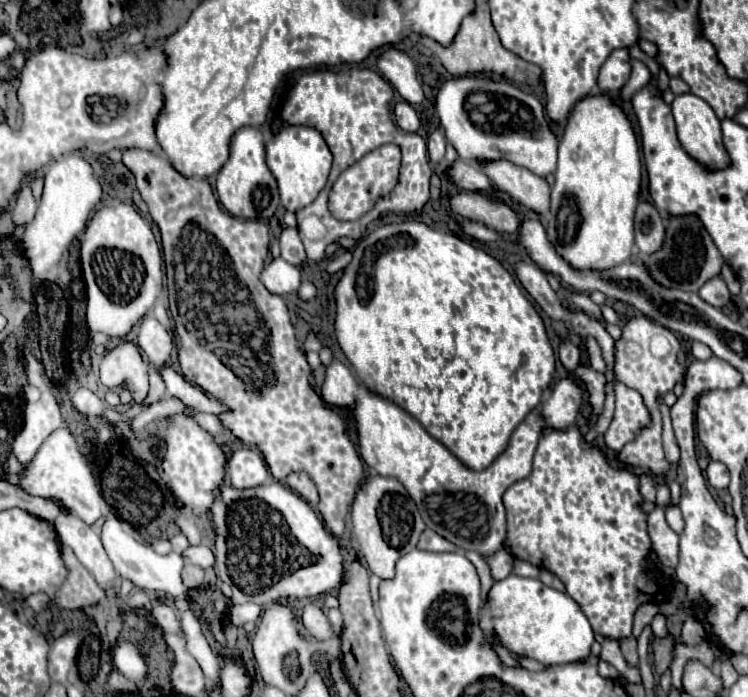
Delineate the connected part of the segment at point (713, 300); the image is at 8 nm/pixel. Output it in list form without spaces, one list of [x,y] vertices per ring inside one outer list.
[[[714,277],[712,281],[708,281],[700,291],[698,295],[710,303],[712,307],[720,307],[720,305],[726,305],[730,303],[730,293],[728,293],[728,287],[726,283],[722,281],[722,277]]]

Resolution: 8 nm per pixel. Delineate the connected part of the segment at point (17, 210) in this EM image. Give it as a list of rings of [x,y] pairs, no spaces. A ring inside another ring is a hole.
[[[24,183],[22,189],[18,191],[18,197],[12,209],[12,219],[16,225],[26,225],[34,219],[34,213],[36,213],[36,199],[32,195],[30,183]]]

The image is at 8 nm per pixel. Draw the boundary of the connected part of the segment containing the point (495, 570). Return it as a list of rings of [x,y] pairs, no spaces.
[[[498,549],[498,551],[492,553],[492,555],[484,555],[484,561],[488,563],[494,581],[502,581],[502,579],[508,577],[508,575],[512,573],[512,569],[514,569],[514,557],[512,557],[506,549]]]

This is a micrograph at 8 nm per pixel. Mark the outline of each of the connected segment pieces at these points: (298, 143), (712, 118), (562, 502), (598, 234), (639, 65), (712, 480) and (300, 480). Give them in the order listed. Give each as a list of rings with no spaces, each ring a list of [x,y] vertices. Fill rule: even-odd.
[[[290,125],[266,141],[266,163],[278,181],[284,209],[298,211],[310,205],[326,185],[332,167],[332,153],[318,129],[308,125]]]
[[[682,93],[676,95],[672,101],[672,115],[676,119],[676,129],[678,129],[678,139],[682,143],[682,147],[690,153],[690,157],[694,157],[696,161],[704,163],[710,169],[720,169],[726,167],[730,163],[728,153],[722,145],[722,131],[720,131],[720,121],[714,113],[714,109],[700,97],[692,95],[692,93]]]
[[[576,425],[566,429],[544,429],[534,455],[532,473],[510,485],[502,501],[506,507],[504,547],[516,559],[558,575],[566,593],[580,603],[594,633],[616,641],[632,637],[636,609],[644,603],[658,601],[658,605],[662,605],[668,601],[672,585],[648,563],[652,541],[646,523],[648,513],[642,509],[644,497],[638,491],[638,477],[632,469],[614,469],[602,449],[588,447]]]
[[[606,93],[588,95],[576,101],[564,135],[558,143],[556,183],[550,193],[550,211],[546,215],[546,233],[556,251],[576,269],[610,269],[630,259],[634,245],[634,211],[640,195],[642,161],[632,123],[624,109]]]
[[[630,59],[630,63],[632,63],[632,73],[630,73],[628,83],[626,83],[624,89],[622,89],[624,99],[630,99],[630,97],[632,97],[638,89],[642,89],[642,87],[648,83],[648,79],[650,79],[650,71],[648,71],[648,67],[646,67],[642,61]]]
[[[710,461],[708,469],[706,469],[706,475],[708,475],[708,483],[714,489],[726,489],[728,483],[730,483],[730,475],[728,475],[728,469],[726,469],[724,463]]]
[[[300,471],[300,473],[290,473],[290,475],[286,477],[286,485],[288,485],[292,491],[296,491],[302,499],[306,499],[306,501],[316,509],[316,505],[318,505],[318,489],[316,489],[314,481],[308,477],[308,473],[304,473],[304,471]]]

